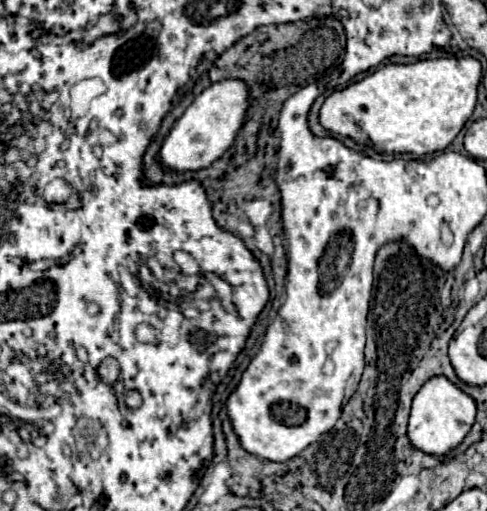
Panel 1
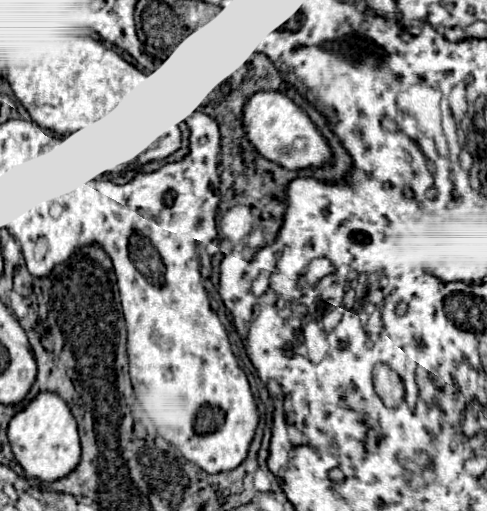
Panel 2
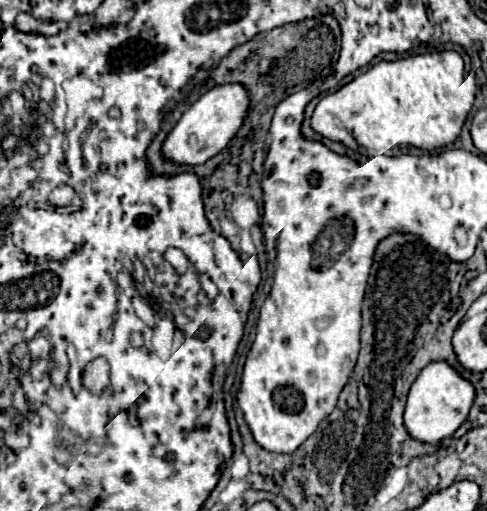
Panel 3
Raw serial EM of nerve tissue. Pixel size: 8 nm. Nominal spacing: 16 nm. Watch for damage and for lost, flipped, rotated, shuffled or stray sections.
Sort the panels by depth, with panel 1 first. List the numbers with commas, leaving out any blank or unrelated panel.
1, 3, 2

